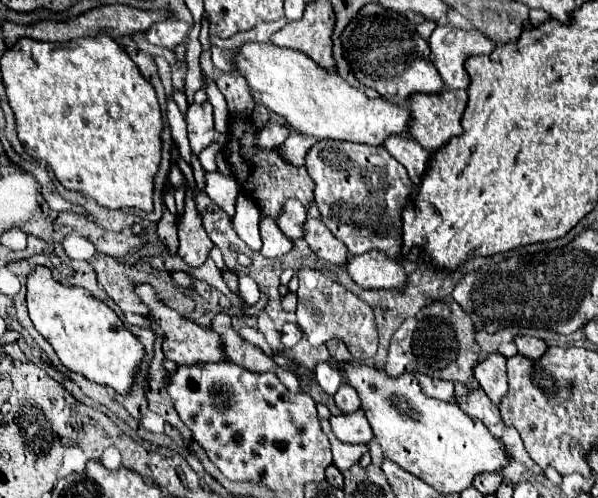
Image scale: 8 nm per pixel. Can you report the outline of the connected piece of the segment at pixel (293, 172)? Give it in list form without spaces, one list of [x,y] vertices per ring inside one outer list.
[[[231,116],[229,122],[231,122],[231,138],[229,138],[223,154],[225,154],[227,162],[231,164],[233,176],[243,186],[243,192],[247,192],[259,204],[261,214],[277,218],[287,198],[297,198],[307,206],[309,200],[313,198],[313,180],[309,178],[305,166],[301,166],[301,168],[289,166],[279,156],[277,150],[255,150],[253,140],[255,140],[257,130],[251,120]]]

